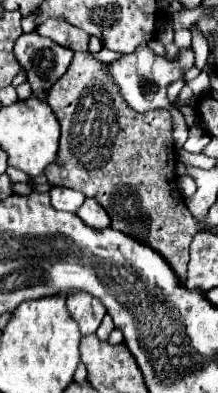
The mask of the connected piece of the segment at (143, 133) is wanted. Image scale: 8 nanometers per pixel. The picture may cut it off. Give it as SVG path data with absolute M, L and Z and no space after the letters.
M76 52L72 64L66 74L58 78L50 90L46 102L54 110L56 118L62 126L58 158L52 162L44 174L52 186L66 186L72 190L80 190L84 196L94 198L110 216L112 228L128 234L140 244L156 250L174 270L182 284L186 282L186 264L190 254L190 242L194 234L200 230L194 216L186 208L180 198L176 184L176 154L174 154L174 138L172 138L172 114L164 108L138 114L126 108L122 96L118 96L118 88L110 84L110 76L106 76L104 66L92 58L90 52Z

